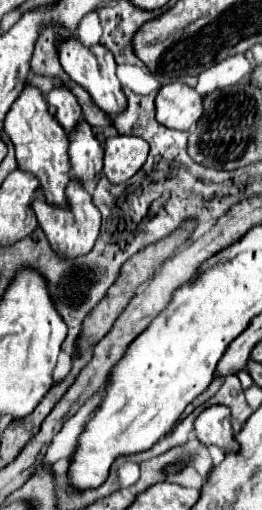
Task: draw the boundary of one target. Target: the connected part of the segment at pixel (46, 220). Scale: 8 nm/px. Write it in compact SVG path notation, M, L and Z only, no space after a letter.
M71 178L69 184L67 184L67 206L51 206L43 196L35 198L35 216L37 216L37 222L39 226L43 228L51 248L55 248L55 252L59 256L65 256L65 258L75 258L75 256L81 256L81 254L87 254L97 236L99 236L99 230L101 230L101 214L99 210L95 208L95 204L91 202L91 194L85 190L83 184L79 184L79 180Z

